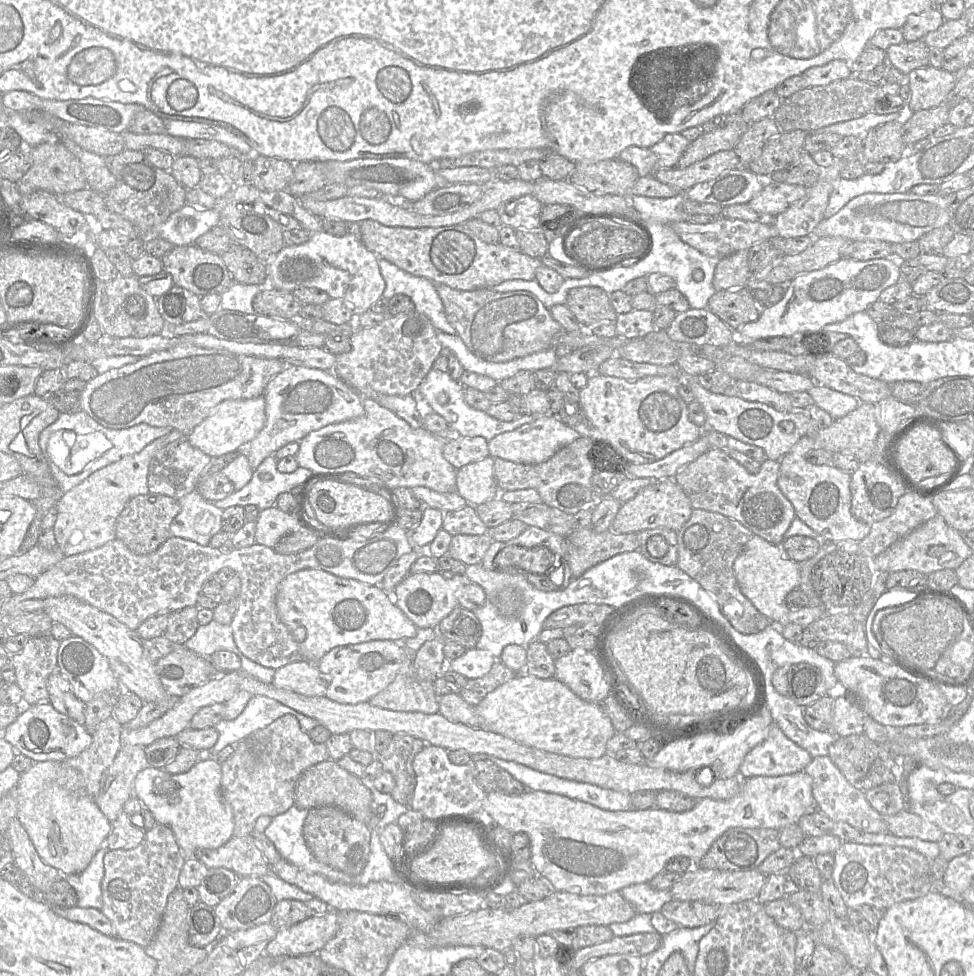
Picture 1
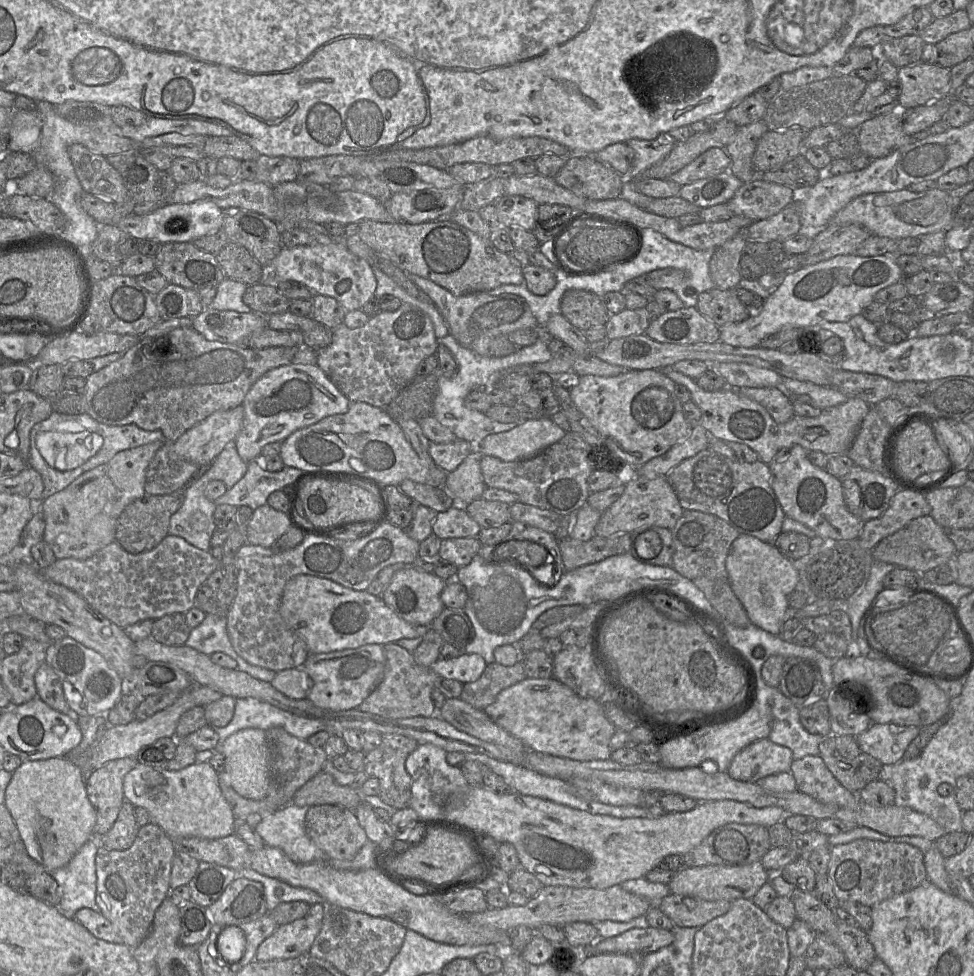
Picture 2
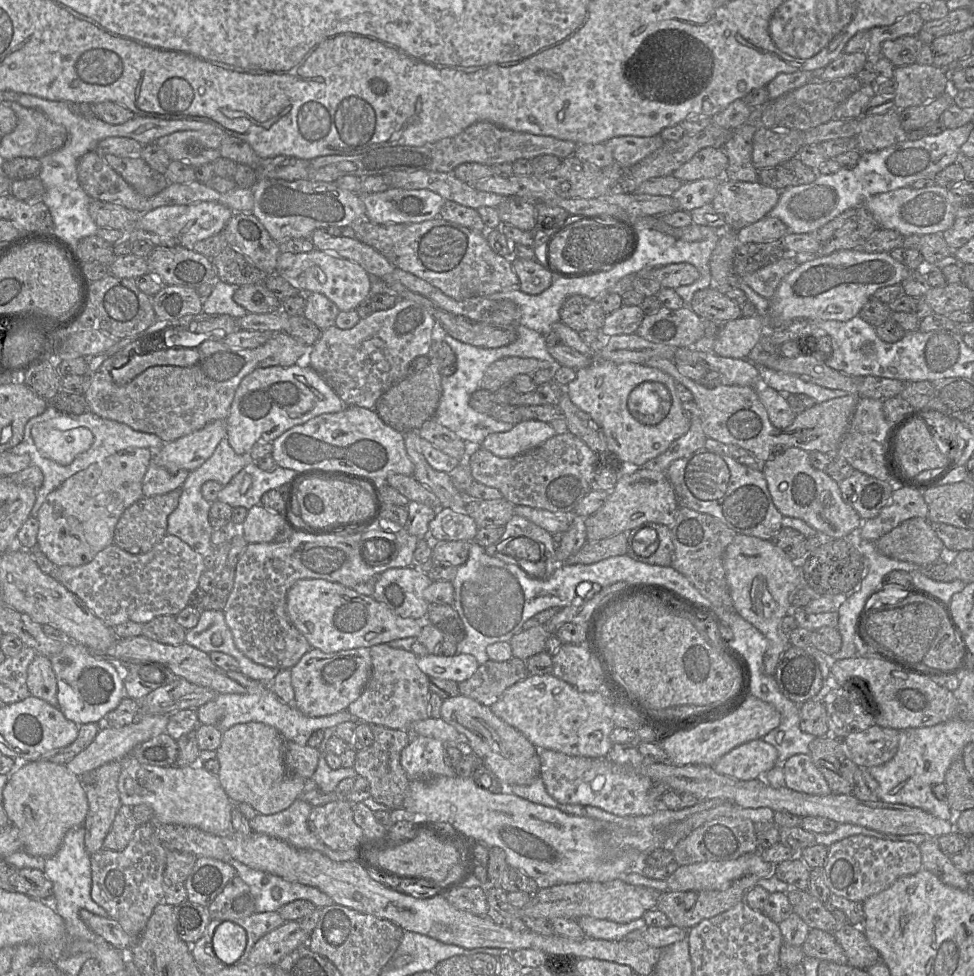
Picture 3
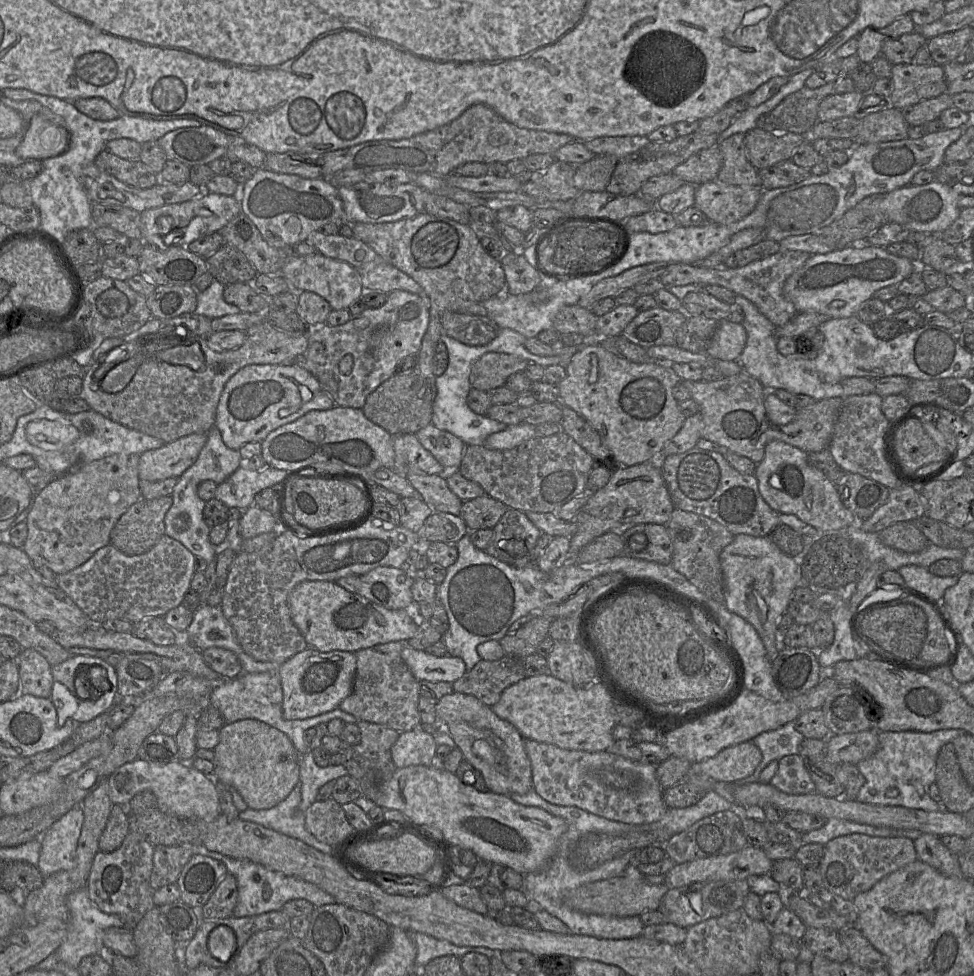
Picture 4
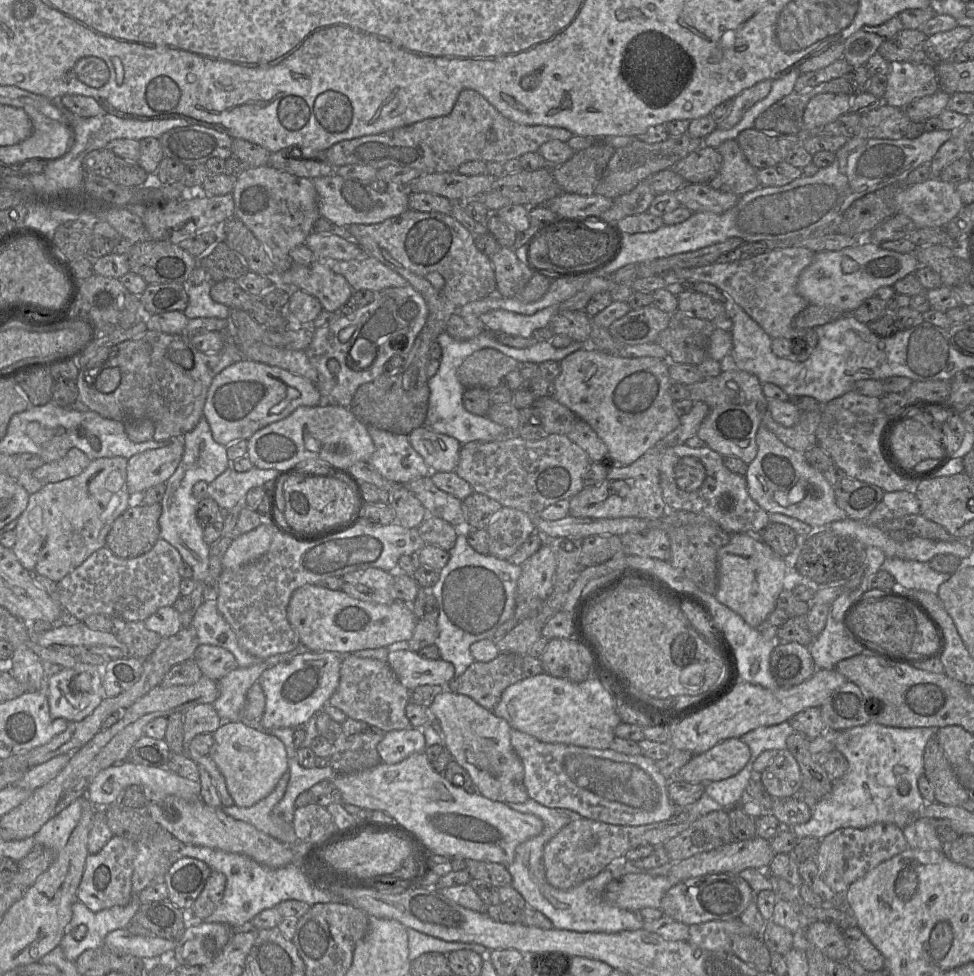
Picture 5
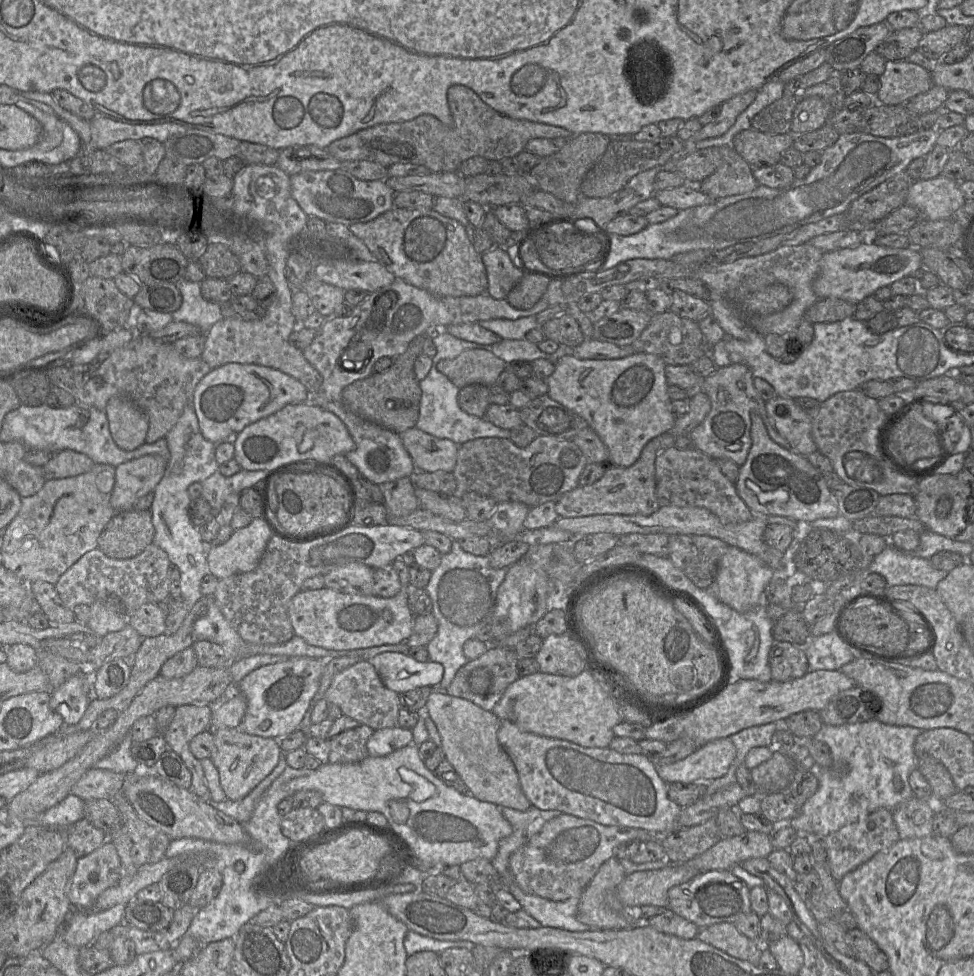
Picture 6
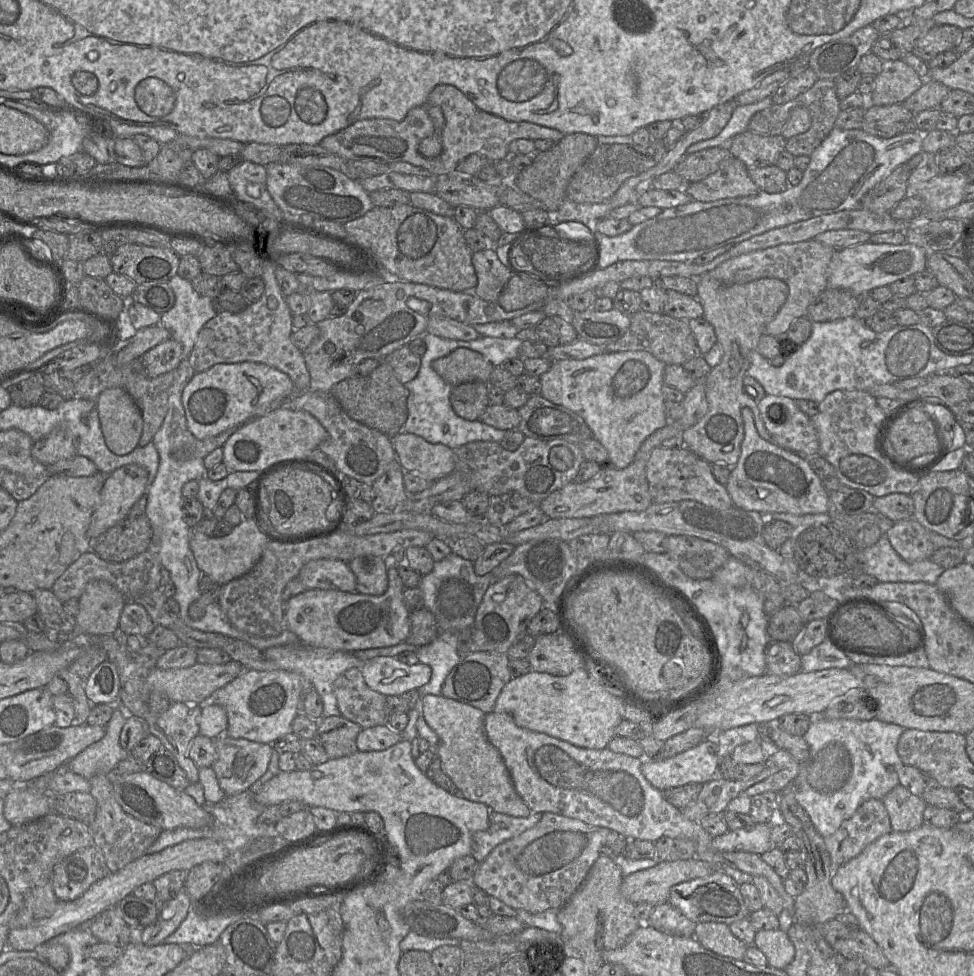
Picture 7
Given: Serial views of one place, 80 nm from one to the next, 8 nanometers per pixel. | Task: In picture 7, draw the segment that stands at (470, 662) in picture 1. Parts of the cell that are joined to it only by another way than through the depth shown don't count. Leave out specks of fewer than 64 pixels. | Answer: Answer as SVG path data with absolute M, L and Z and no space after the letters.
M393 656L375 657L361 666L365 683L383 695L394 696L429 682L431 668L422 663L407 665Z

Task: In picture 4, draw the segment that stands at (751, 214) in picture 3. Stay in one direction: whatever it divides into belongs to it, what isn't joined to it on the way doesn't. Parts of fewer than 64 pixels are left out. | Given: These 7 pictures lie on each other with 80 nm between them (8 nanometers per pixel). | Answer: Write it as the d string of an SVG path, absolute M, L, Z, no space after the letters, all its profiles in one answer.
M714 180L696 187L694 206L711 222L730 225L754 210L762 191L761 187L735 186Z

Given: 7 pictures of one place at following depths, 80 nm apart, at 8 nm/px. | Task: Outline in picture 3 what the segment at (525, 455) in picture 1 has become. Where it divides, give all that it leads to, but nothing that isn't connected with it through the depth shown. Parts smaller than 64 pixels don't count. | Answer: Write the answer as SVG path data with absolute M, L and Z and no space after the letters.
M522 420L507 432L489 434L481 447L501 458L510 458L527 452L555 435L548 422Z

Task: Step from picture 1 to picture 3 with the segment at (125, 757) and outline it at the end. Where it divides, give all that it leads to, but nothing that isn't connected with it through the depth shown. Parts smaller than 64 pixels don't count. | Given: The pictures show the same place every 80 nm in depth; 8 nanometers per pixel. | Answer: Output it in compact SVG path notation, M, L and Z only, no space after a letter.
M121 761L107 763L92 772L92 782L85 786L89 809L83 824L84 844L90 856L103 848L104 839L122 806L118 790L122 768Z

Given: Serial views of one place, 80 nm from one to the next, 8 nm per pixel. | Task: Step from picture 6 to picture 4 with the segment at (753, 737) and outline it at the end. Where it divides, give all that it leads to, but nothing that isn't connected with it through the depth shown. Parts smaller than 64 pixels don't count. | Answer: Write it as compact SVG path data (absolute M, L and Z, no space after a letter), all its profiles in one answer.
M794 721L757 735L752 742L761 750L762 760L756 770L762 772L770 762L779 761L787 755L798 754L804 739L803 734L796 730Z

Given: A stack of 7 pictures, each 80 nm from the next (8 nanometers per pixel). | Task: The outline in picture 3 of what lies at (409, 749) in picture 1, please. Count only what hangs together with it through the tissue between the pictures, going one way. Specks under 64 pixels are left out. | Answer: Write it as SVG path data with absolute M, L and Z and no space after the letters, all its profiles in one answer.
M369 724L373 733L373 743L356 753L353 769L369 783L371 798L391 809L402 808L409 786L409 778L400 763L402 750L408 745L412 734L407 730L390 729L381 725Z

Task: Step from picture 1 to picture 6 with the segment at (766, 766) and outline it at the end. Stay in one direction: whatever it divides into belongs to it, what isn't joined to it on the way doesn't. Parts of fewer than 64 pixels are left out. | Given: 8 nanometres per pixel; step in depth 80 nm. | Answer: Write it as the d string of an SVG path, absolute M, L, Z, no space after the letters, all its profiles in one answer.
M721 738L698 746L682 760L657 765L657 773L667 784L711 781L726 775L735 758L733 742L730 738Z

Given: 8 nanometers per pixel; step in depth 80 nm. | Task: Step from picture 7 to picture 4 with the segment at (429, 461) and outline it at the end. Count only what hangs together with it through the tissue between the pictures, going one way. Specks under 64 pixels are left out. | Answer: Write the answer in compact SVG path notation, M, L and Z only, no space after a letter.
M432 423L415 433L419 442L445 468L445 473L458 470L463 457L465 443L452 433L441 430Z

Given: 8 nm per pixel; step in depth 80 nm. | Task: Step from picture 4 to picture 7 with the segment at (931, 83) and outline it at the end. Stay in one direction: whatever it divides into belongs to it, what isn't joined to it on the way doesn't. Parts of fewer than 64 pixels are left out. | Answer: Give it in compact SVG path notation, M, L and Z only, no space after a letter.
M902 59L884 61L881 72L875 77L875 87L868 97L868 104L904 104L924 80Z

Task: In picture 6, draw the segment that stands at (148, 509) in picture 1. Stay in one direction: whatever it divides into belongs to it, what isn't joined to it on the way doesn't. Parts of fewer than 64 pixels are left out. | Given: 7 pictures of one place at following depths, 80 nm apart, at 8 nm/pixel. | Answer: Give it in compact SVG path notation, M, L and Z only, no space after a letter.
M150 510L116 513L98 538L97 548L112 559L129 559L153 544L155 528Z

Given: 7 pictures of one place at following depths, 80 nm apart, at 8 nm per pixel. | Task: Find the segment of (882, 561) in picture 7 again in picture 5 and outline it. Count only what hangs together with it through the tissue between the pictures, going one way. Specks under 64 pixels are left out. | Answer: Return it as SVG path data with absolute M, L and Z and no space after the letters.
M887 557L881 570L890 573L896 586L906 590L920 590L937 594L940 585L952 574L933 570L928 562Z

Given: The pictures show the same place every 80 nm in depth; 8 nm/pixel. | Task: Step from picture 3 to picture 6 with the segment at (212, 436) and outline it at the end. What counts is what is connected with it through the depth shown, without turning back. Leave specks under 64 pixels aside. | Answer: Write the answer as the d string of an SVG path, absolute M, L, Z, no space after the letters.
M149 454L116 467L110 503L116 513L133 509L138 499L153 492L165 475L168 460Z

